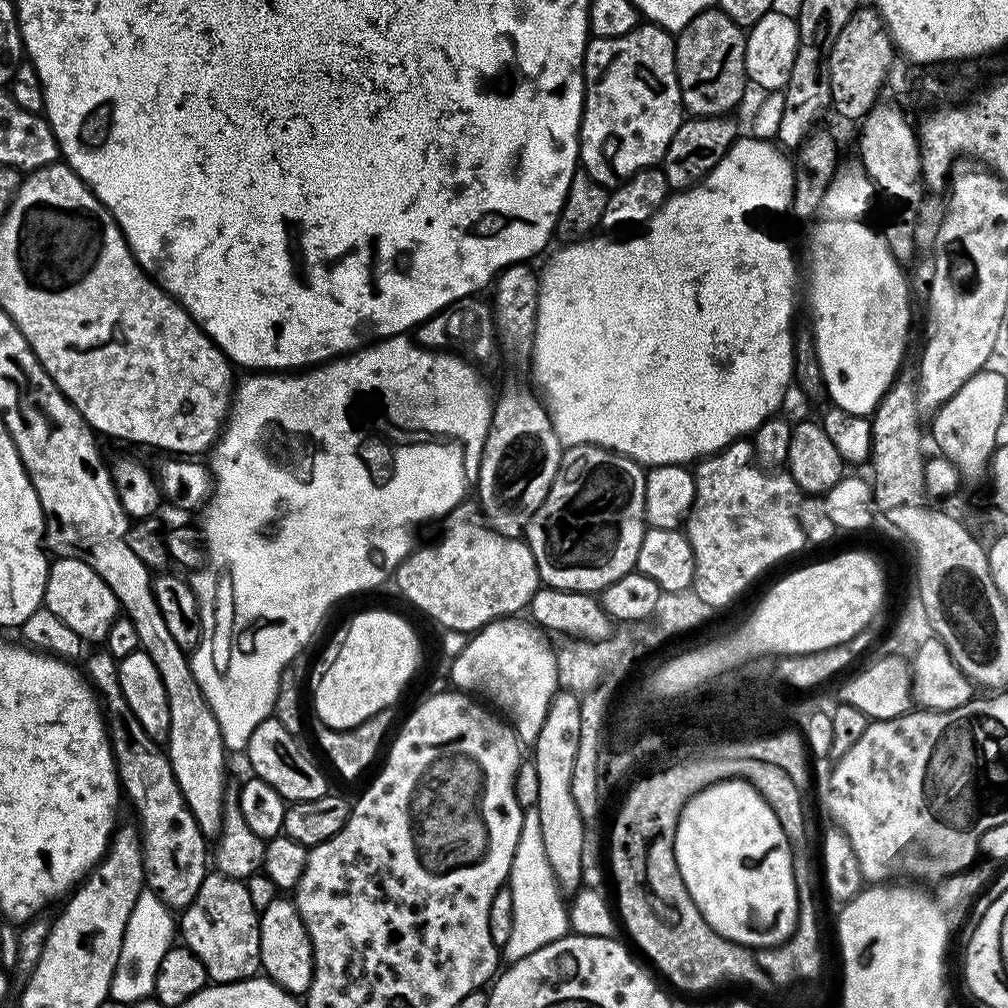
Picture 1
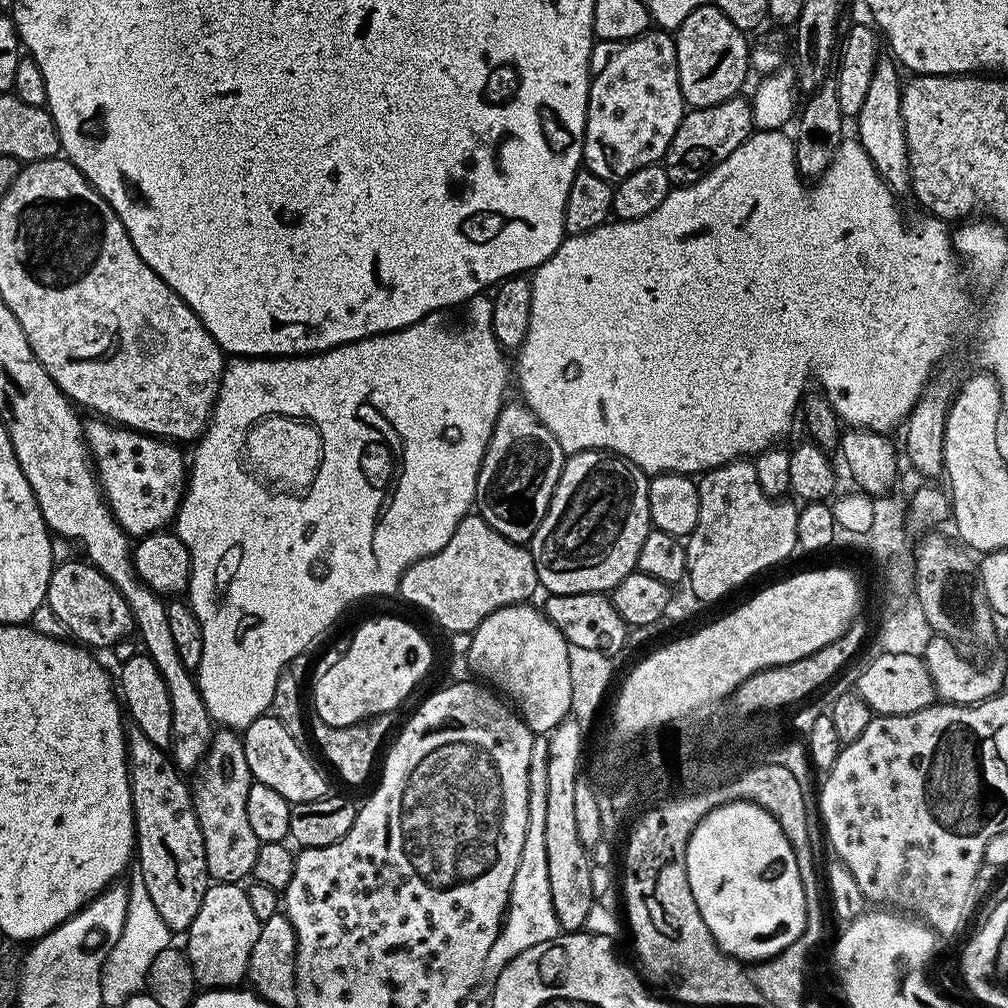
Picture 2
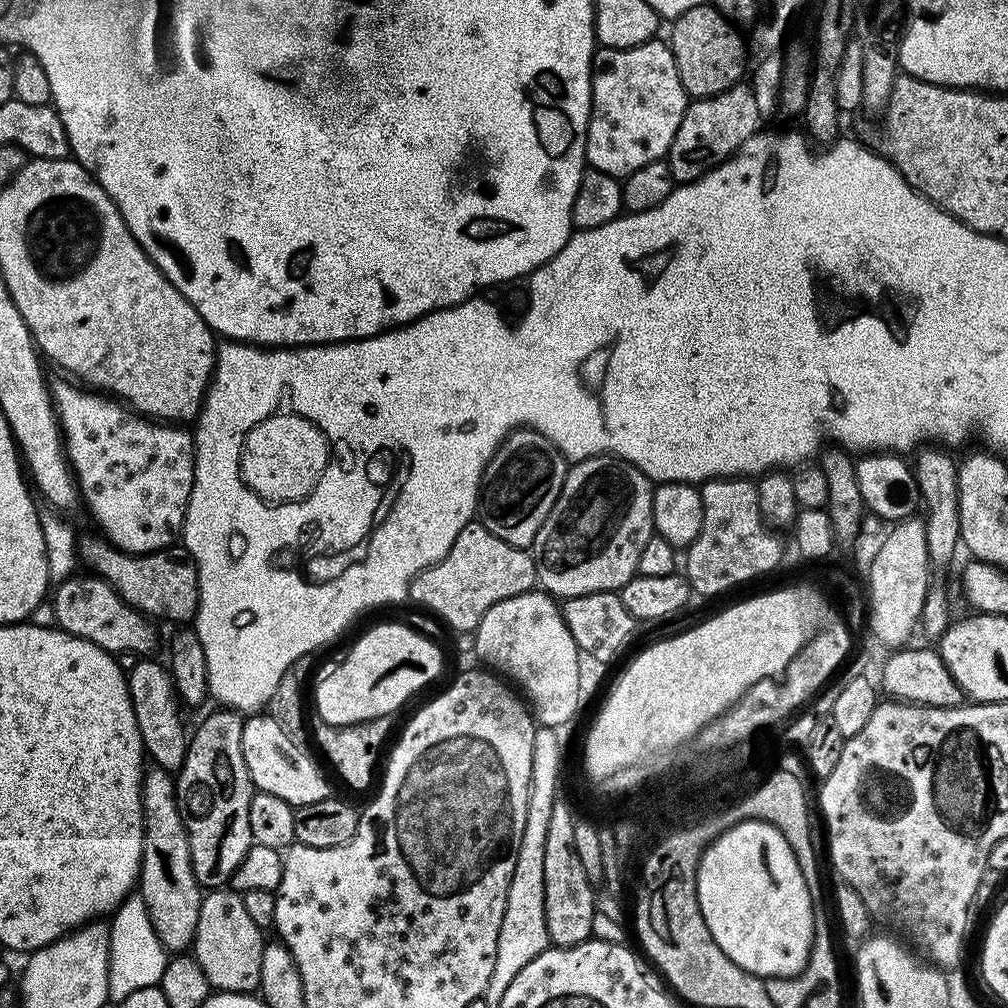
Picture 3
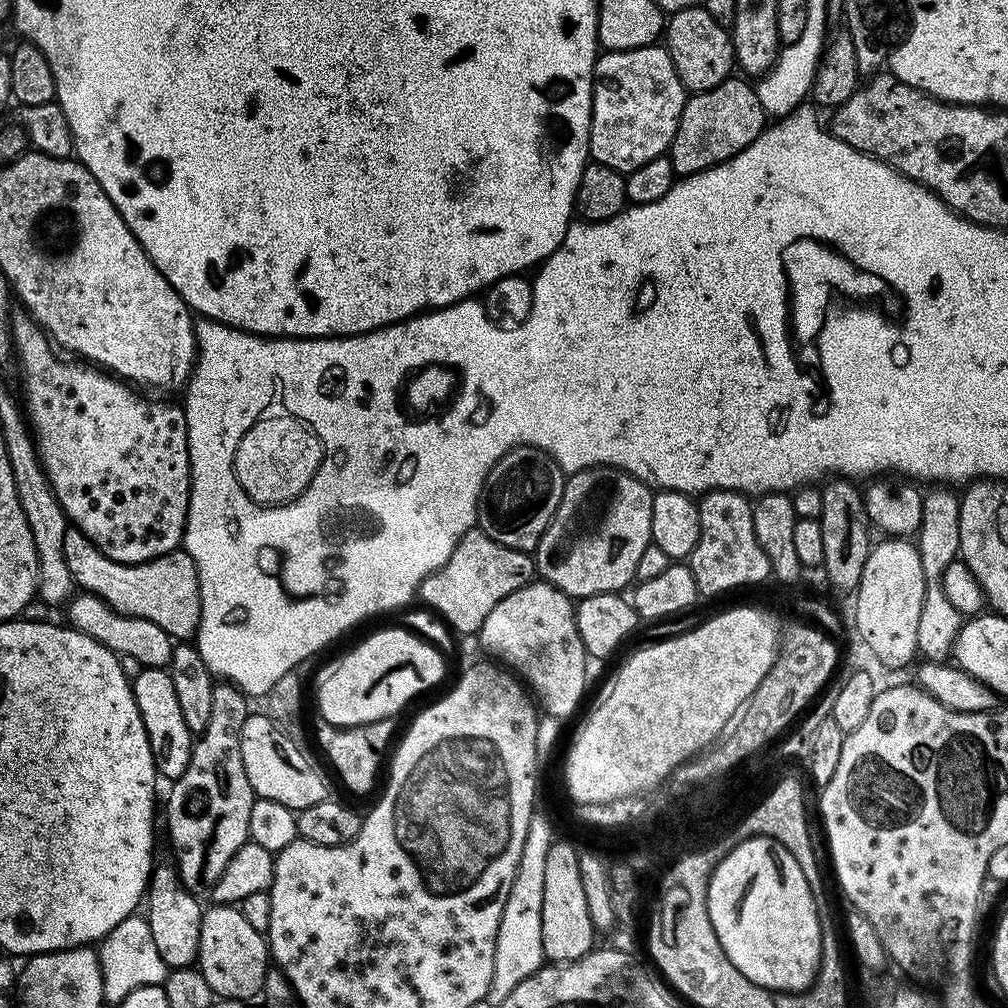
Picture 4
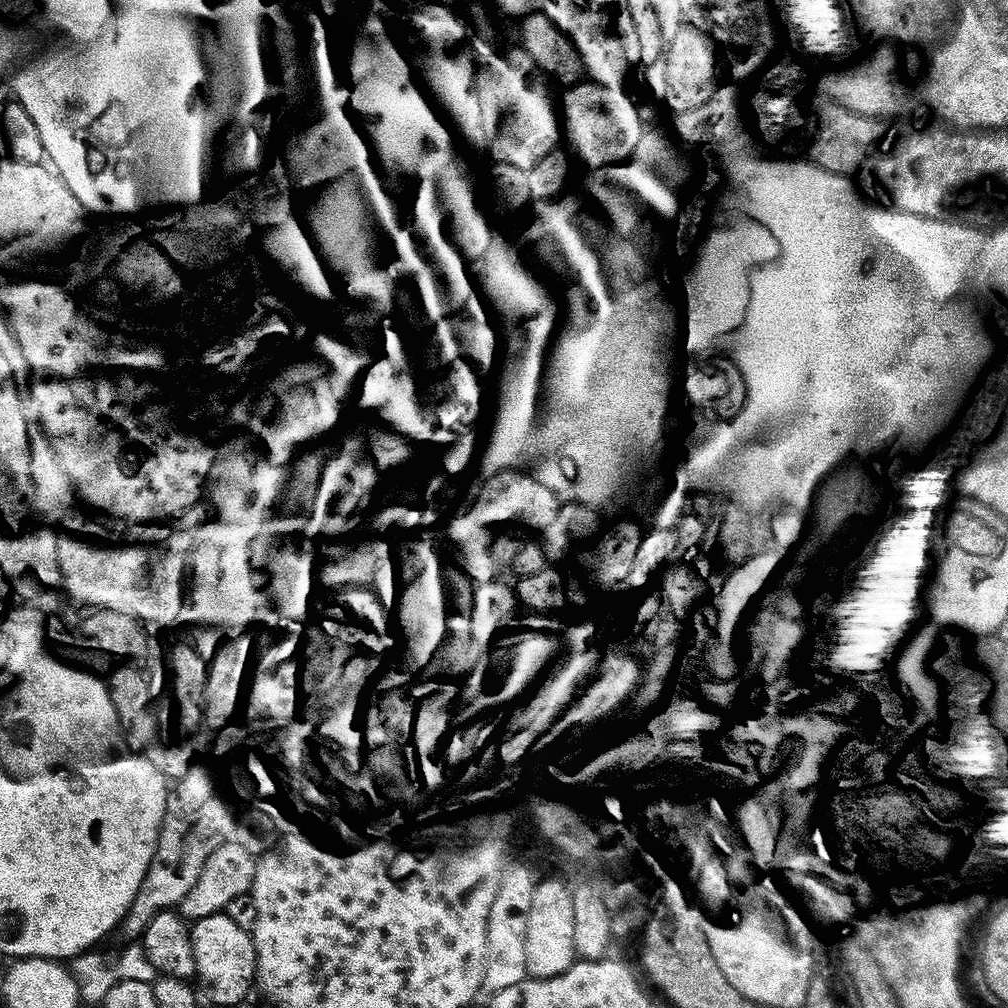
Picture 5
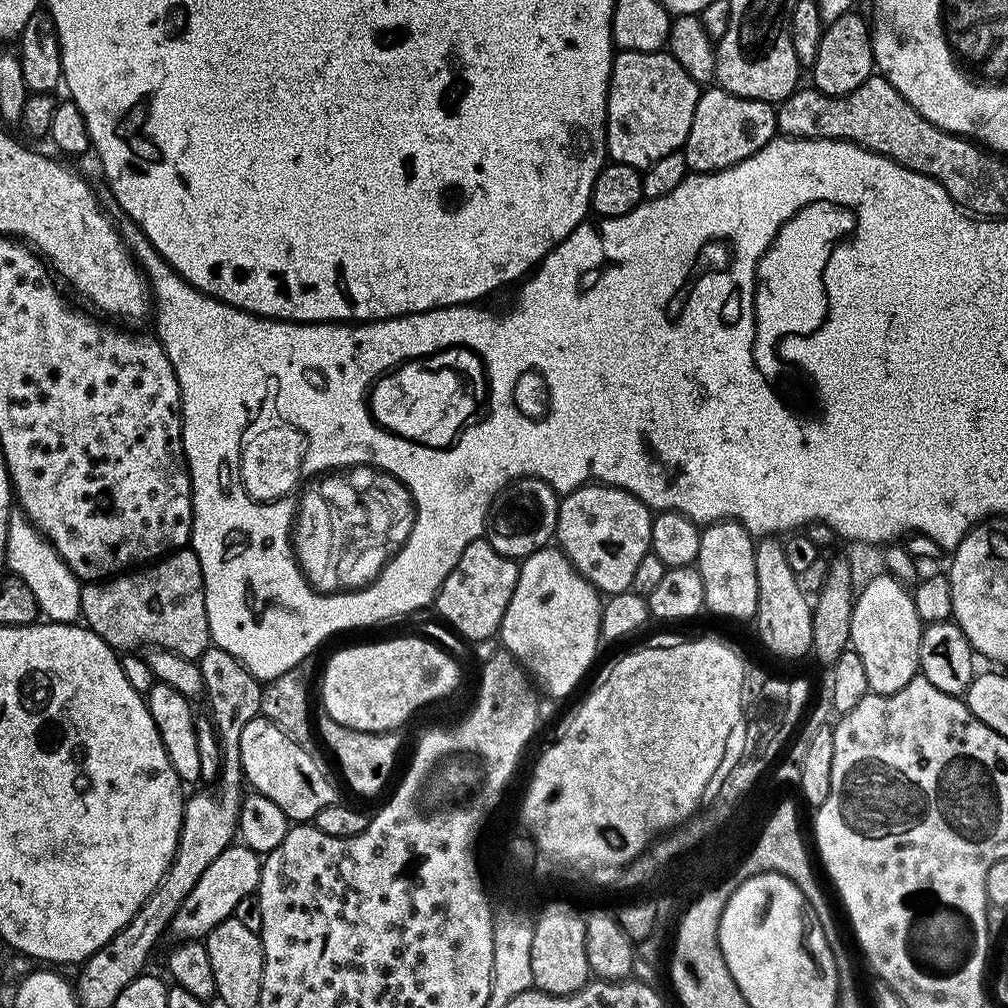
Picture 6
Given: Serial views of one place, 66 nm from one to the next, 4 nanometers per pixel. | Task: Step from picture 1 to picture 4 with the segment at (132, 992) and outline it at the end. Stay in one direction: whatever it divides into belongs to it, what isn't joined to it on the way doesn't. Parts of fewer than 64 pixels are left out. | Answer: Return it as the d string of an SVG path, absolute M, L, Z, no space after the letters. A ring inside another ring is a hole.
M143 915L127 916L110 934L106 934L98 944L100 957L100 973L104 987L104 1004L119 1006L134 990L142 986L163 985L169 974L166 962L162 962L162 954L158 954L158 946L154 946L154 937L150 935L150 926Z

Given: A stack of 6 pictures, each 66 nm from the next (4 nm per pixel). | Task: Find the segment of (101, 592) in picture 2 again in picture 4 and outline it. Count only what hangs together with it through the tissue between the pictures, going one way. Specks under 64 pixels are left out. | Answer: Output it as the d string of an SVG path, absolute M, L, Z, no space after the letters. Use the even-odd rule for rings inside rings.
M77 591L67 601L67 623L78 629L82 634L94 638L102 646L106 646L117 656L129 656L138 658L141 666L150 668L164 668L171 661L174 647L173 637L167 636L154 622L146 618L134 618L114 610L102 598L98 598L93 592Z

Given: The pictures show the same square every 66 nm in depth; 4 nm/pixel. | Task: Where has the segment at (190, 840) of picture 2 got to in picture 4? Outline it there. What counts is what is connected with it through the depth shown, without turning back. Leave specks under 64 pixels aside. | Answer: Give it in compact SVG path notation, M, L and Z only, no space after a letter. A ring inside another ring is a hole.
M171 863L160 864L155 868L156 865L151 869L146 884L146 919L150 935L154 937L154 946L158 946L158 954L162 954L162 962L166 962L169 970L193 967L200 954L200 923L204 912L195 900L197 897L184 887L180 873Z

